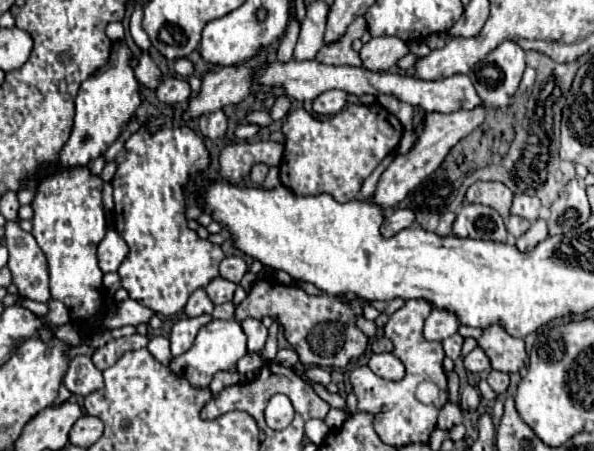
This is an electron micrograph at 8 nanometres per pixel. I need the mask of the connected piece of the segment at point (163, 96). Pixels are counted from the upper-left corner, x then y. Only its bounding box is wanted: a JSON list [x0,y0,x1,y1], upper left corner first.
[155,77,191,105]

